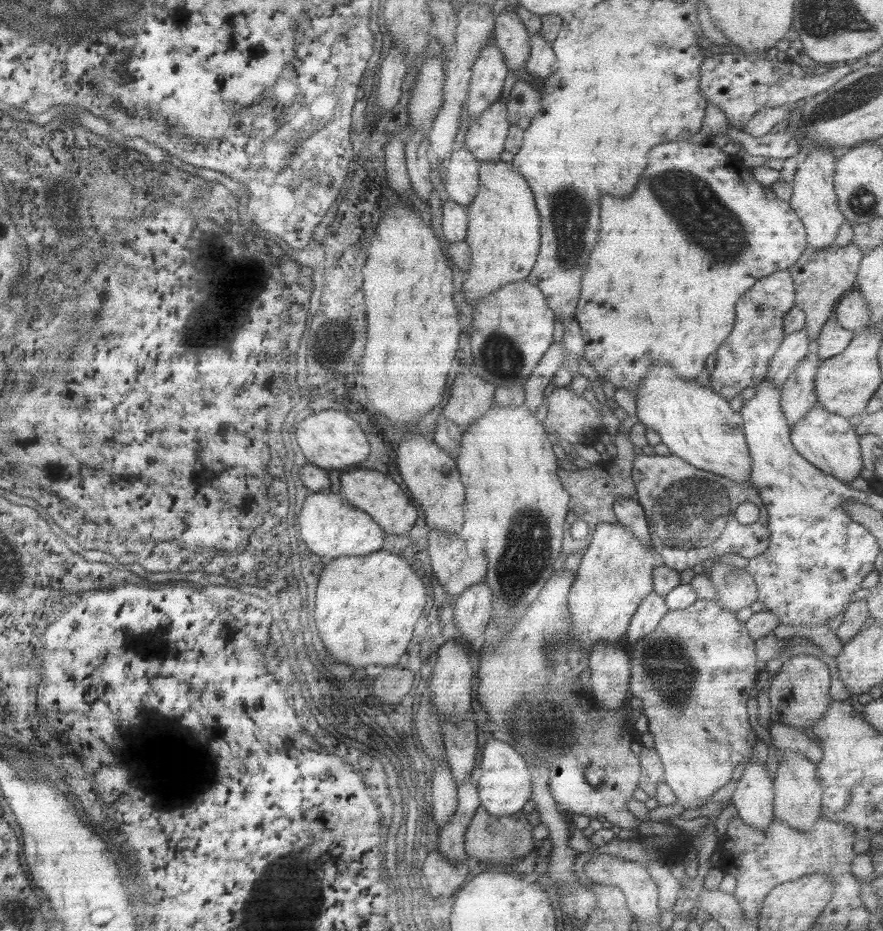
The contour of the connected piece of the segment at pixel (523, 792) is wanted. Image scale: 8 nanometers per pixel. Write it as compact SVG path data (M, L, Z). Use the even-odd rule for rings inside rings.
M486 740L479 756L479 775L473 779L481 808L496 817L509 816L521 811L523 804L531 796L533 776L535 771L510 744L499 740Z

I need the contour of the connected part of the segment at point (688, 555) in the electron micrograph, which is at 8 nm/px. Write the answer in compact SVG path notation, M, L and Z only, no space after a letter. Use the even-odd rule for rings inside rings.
M636 455L632 460L631 478L634 498L641 505L653 551L663 565L678 573L703 560L723 560L725 554L737 554L740 560L750 559L767 548L767 515L751 483L737 483L698 469L673 455ZM751 502L759 508L753 524L743 526L733 518L737 504Z

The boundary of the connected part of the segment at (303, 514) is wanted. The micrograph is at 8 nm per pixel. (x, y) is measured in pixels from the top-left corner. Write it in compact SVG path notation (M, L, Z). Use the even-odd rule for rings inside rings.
M309 494L297 516L297 532L311 554L335 558L363 556L381 548L384 535L381 527L367 513L343 501L337 494Z

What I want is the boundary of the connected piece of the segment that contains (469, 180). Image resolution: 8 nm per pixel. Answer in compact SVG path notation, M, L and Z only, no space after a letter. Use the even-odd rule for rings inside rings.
M455 147L450 152L441 173L441 181L449 201L464 207L471 203L479 185L477 165L478 161L463 148Z

